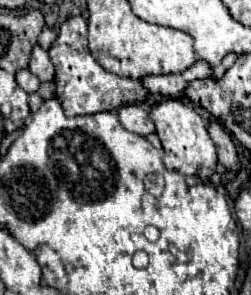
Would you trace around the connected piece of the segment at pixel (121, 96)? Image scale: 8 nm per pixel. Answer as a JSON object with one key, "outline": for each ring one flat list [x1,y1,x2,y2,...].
{"outline":[[79,17,67,19,61,29,59,37,53,43,49,57,53,63,61,63,55,71,55,83,57,83,57,99,61,101,65,115,75,117,75,115,93,115,101,111,115,111,121,105,131,105,137,101,143,101,147,97,147,89,143,87,141,81,137,79,127,79,113,75,105,71,89,53,87,47,87,21]]}

